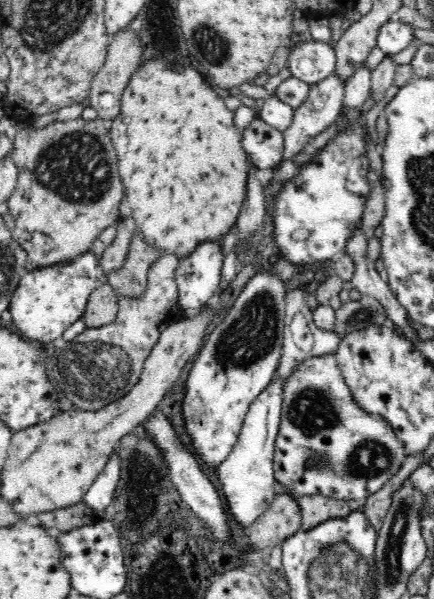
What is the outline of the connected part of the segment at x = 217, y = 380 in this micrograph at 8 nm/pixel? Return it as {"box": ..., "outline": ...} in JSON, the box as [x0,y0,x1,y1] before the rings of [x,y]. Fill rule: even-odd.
{"box":[182,271,285,468],"outline":[[[268,271],[257,272],[239,293],[223,321],[208,335],[208,339],[187,368],[183,382],[182,415],[186,435],[194,446],[202,465],[217,468],[234,449],[250,404],[269,386],[275,376],[283,346],[285,329],[285,281]]]}

